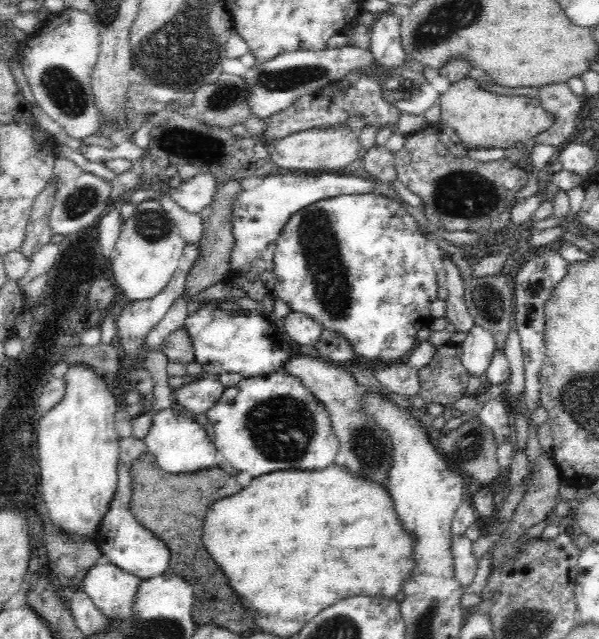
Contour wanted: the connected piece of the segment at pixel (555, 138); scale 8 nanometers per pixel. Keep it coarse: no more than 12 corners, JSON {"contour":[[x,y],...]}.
{"contour":[[566,83],[541,88],[539,100],[554,124],[527,141],[556,150],[577,126],[581,100]]}

